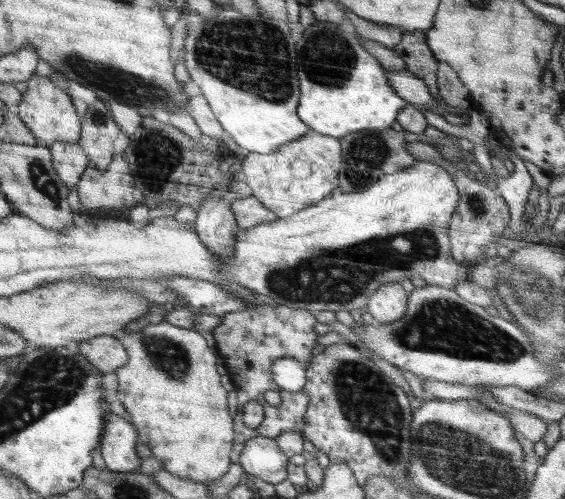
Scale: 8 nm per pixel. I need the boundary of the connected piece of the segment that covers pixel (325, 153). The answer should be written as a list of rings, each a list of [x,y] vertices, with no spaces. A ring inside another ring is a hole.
[[[310,130],[302,137],[282,144],[276,151],[267,154],[250,152],[242,162],[241,178],[251,188],[253,197],[278,219],[286,218],[337,191],[342,158],[339,152],[340,139]]]

